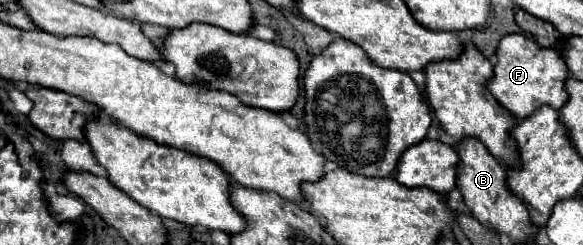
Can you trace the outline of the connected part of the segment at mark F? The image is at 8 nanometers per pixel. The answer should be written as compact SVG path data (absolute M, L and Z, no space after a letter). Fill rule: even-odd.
M509 34L499 42L497 64L493 66L493 76L487 82L487 90L515 118L523 120L545 104L555 110L563 108L567 102L567 92L563 86L567 76L567 66L557 50L541 48L537 42L525 38L523 34Z

